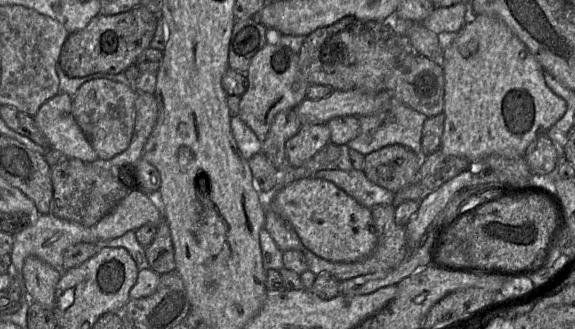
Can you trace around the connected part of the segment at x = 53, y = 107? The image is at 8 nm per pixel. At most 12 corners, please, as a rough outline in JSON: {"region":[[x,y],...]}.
{"region":[[59,92],[34,119],[50,148],[64,158],[94,162],[97,152]]}

